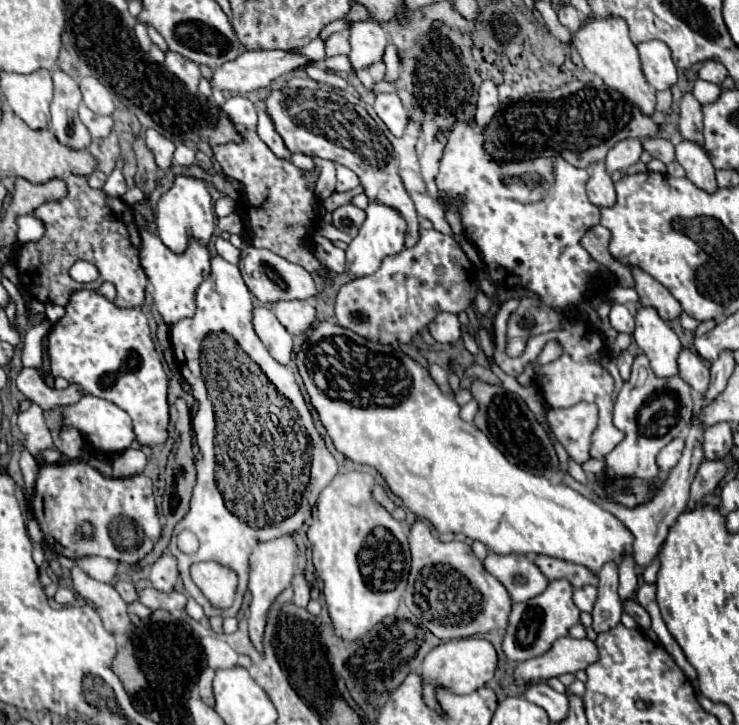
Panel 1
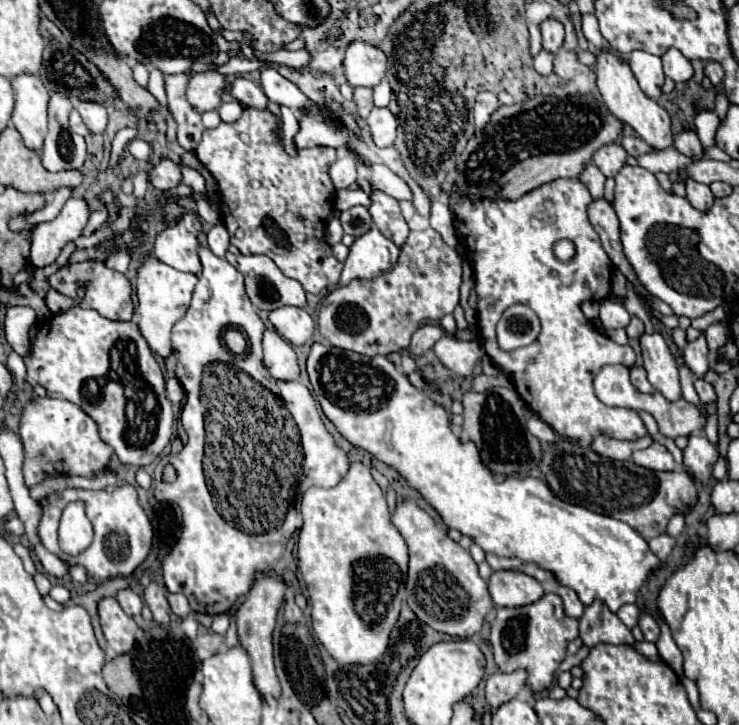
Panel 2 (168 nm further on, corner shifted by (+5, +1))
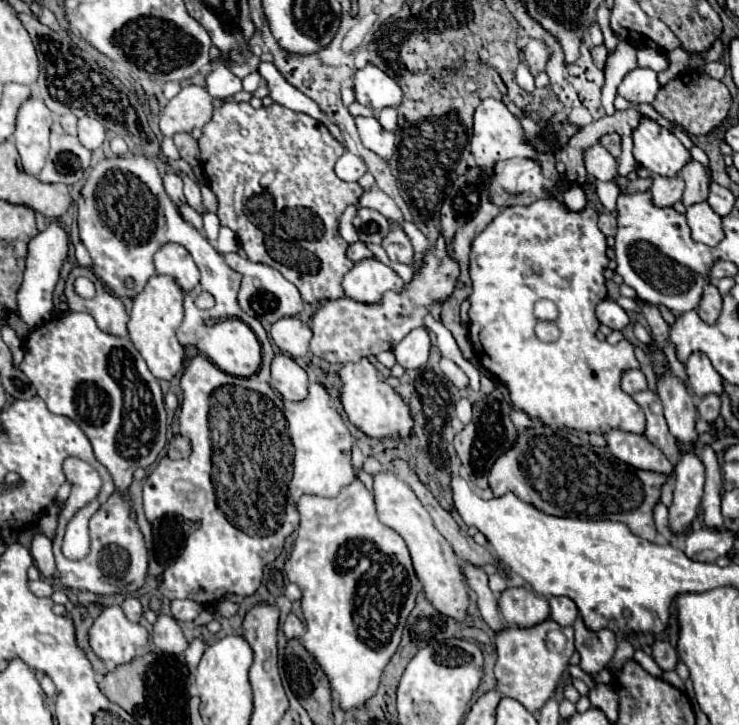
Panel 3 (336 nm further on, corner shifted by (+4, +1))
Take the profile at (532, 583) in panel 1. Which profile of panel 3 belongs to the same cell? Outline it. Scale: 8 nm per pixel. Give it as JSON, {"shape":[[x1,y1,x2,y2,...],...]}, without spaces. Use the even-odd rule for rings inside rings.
{"shape":[[507,588,499,596,499,610,507,626,531,628,549,618,547,600,537,598,525,588]]}

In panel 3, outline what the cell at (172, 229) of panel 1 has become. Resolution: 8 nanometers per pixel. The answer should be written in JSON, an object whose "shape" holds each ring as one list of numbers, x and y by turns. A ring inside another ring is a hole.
{"shape":[[175,244,163,246,163,250,155,254,155,268,157,268,157,274,175,278,183,294,189,294,199,284,199,270,191,254,187,254,183,246,175,246]]}

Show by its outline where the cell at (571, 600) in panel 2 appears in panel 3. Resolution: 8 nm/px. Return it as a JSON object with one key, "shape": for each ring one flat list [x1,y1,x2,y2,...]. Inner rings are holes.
{"shape":[[557,596,557,598,549,598,547,602,551,606,551,620,553,622,557,622,559,626,573,626,579,612,577,612,575,602,571,602,571,598]]}

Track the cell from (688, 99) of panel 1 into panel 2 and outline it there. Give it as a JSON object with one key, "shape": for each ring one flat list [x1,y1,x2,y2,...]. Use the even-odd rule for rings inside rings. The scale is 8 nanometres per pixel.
{"shape":[[684,128,676,138,674,138,674,146,678,152,686,154,686,156,692,156,696,160,702,158,702,144,700,144,700,138,694,130,690,128]]}

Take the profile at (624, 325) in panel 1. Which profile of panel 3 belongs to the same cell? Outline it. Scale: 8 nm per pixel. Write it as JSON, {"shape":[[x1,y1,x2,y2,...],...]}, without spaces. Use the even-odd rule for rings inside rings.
{"shape":[[603,300,597,304,595,308,595,316,601,324,613,328,613,330,621,330,623,326,629,324,629,316,627,312,613,300]]}

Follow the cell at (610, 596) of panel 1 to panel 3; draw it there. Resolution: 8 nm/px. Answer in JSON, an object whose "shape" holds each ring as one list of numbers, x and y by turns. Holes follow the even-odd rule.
{"shape":[[577,618,575,624,575,648,581,654,581,668,595,678,603,668,609,666,615,648,617,648,617,636,609,630,591,632,585,628,583,620]]}

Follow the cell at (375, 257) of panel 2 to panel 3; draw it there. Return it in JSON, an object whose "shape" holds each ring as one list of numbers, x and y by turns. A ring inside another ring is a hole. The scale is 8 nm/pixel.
{"shape":[[375,258,375,260,357,262,343,278,343,290,345,296,355,302,377,304,381,302,385,292,389,290,401,292,403,282,389,266,381,264]]}

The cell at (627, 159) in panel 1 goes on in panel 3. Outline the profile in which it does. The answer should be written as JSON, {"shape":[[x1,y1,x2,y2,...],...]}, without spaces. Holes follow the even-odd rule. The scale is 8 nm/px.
{"shape":[[601,144,587,148,583,154,583,160,585,160,587,174,595,176,597,180,607,182,617,174,617,160]]}

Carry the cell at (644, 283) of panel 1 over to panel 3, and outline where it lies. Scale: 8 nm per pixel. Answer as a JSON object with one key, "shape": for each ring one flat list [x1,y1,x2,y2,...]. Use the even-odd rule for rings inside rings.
{"shape":[[609,212,599,214,599,230,601,230,605,236,613,236,615,230,617,230,617,220,615,220]]}

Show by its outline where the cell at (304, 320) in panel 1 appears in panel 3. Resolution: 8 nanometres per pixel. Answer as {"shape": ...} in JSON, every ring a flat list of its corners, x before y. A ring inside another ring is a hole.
{"shape":[[281,318,271,326,271,338,283,354,291,354,291,358,303,358,309,352,311,328,299,318]]}

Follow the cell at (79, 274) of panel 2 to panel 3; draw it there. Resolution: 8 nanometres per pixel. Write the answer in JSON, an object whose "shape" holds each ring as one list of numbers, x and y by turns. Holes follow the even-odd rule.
{"shape":[[75,266,69,274,69,280,65,284,65,296,67,296,67,306,71,312,87,312,95,318,99,330,113,334,113,336,127,336,127,322,129,316,125,312,125,306,119,298,115,298,111,292,107,292,107,288,103,286,103,282,99,282,99,278,95,278,95,274,89,268,81,268],[79,276,87,276,93,284,95,284,95,298,81,298,75,288,73,282]]}

